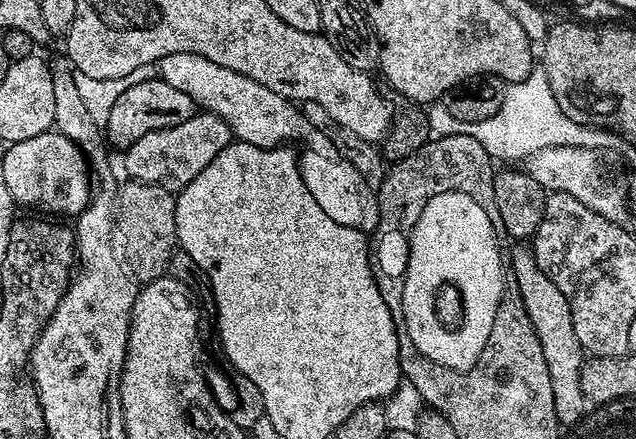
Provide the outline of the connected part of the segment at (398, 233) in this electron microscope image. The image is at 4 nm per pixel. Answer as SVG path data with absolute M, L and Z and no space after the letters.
M464 132L447 134L438 139L436 137L430 139L419 150L415 150L414 154L408 155L405 159L394 161L389 168L389 172L375 188L379 206L379 222L370 235L369 245L370 259L376 269L386 268L389 272L395 271L396 268L397 271L405 269L409 261L409 233L415 222L419 220L419 215L427 206L427 202L431 198L435 198L437 194L455 191L471 196L486 211L488 218L491 219L492 228L498 232L504 231L503 218L500 217L499 208L495 203L494 178L497 173L495 164L492 156L478 139L471 138Z

